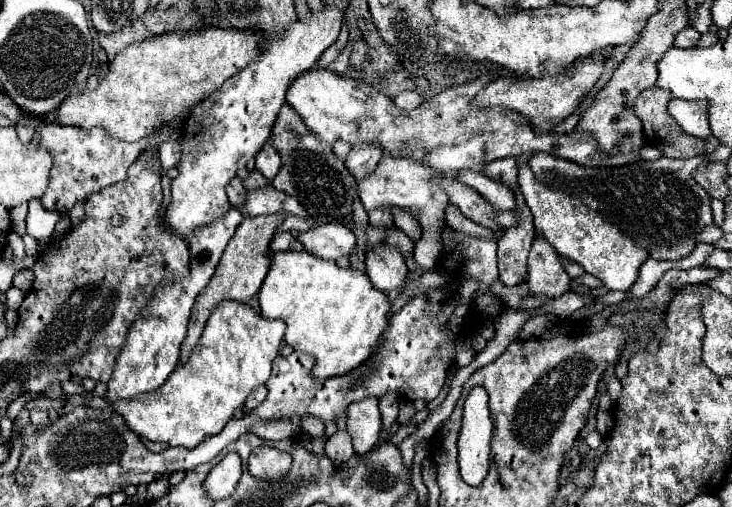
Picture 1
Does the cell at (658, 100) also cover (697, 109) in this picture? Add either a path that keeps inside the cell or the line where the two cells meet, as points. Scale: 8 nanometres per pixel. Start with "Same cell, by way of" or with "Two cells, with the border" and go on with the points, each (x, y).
Two cells, with the border (673, 98), (668, 105), (670, 115), (688, 135), (693, 135), (705, 141)

